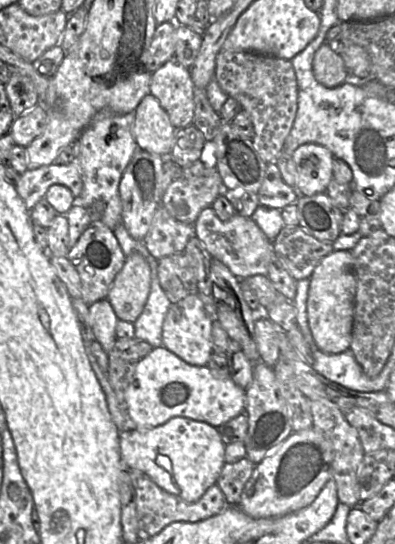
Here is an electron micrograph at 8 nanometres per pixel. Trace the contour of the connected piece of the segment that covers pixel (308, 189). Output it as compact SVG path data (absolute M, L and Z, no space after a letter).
M314 143L301 145L294 151L293 160L300 196L326 192L333 178L334 158L328 148Z

